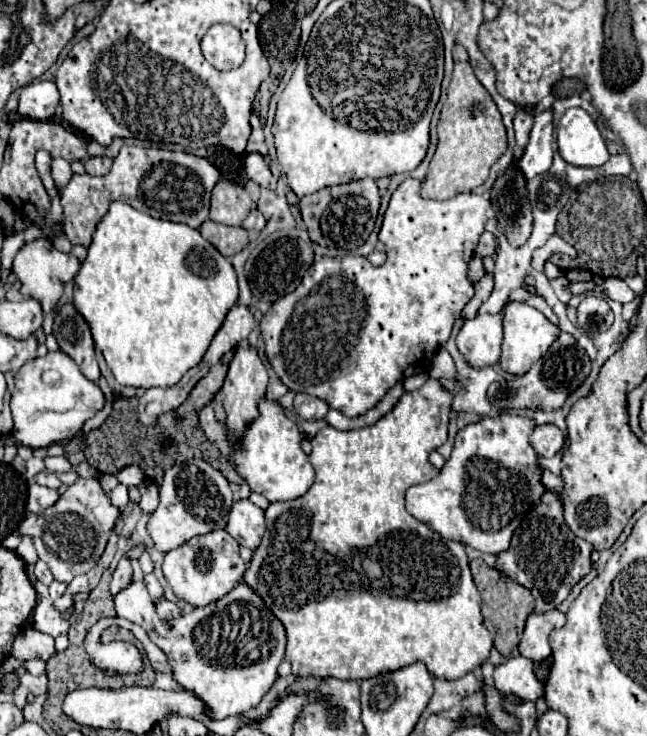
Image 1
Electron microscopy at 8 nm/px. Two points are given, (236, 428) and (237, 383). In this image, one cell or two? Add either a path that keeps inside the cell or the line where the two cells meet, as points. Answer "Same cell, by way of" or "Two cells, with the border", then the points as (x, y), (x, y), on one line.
Same cell, by way of (237, 406)

